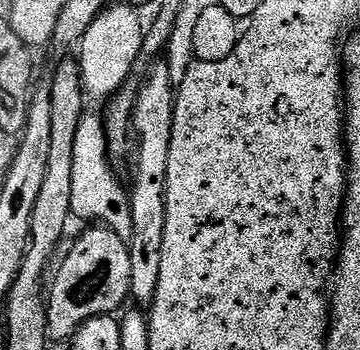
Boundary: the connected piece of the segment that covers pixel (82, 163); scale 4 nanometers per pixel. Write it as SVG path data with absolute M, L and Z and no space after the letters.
M97 113L81 117L75 138L75 158L72 159L71 214L85 222L102 222L128 243L134 237L134 222L128 189L125 188L112 168L107 149L104 119Z

